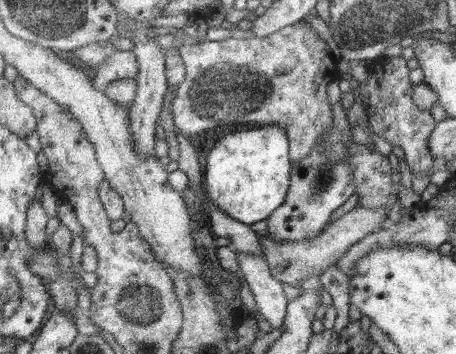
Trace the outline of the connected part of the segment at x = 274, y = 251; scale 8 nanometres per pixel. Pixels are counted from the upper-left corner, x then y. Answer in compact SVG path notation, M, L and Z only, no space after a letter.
M356 206L341 218L335 220L321 236L302 241L288 241L269 238L259 234L259 244L261 245L264 256L268 260L271 273L278 281L297 287L302 280L312 276L312 274L322 274L344 255L349 248L369 234L385 228L389 224L389 209L380 206L379 209L369 209L364 206Z

